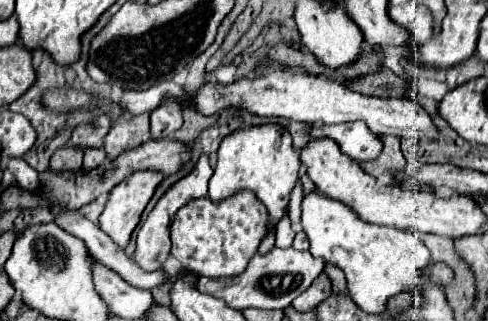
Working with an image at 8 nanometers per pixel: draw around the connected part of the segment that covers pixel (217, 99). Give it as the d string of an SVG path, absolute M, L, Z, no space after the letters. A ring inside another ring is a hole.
M275 70L267 74L259 74L253 78L239 78L227 86L217 82L205 82L197 92L189 94L185 92L177 82L159 82L157 86L151 86L149 90L135 92L125 90L123 98L119 100L121 110L137 116L145 112L153 112L163 98L175 98L181 106L191 106L203 116L217 114L225 108L237 108L245 110L255 116L263 118L287 118L297 122L309 122L309 124L341 124L341 122L365 122L373 134L393 134L393 136L411 136L411 138L425 138L431 140L437 136L437 128L429 114L419 108L415 102L407 98L373 98L363 96L359 92L349 90L347 86L341 86L325 76L311 76L305 72L291 72L291 70Z

